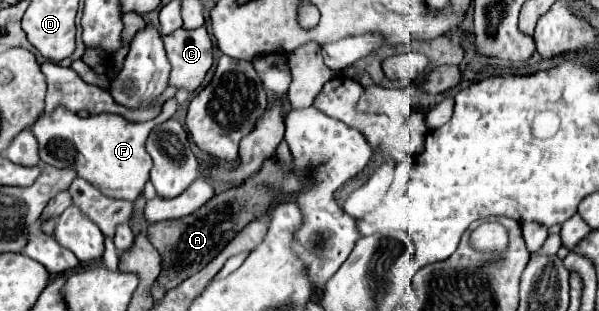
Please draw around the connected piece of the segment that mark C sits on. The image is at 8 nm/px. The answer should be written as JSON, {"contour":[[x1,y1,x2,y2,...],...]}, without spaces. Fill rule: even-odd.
{"contour":[[205,27,195,31,179,29,165,37,165,51,171,61,171,85,195,91,213,65,213,43]]}

